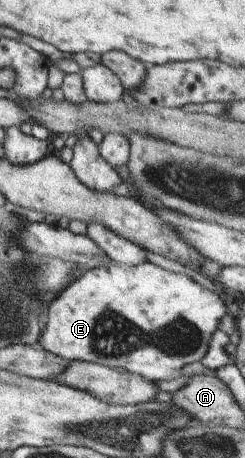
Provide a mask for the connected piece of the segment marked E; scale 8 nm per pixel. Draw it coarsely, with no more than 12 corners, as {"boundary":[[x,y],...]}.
{"boundary":[[150,262],[84,272],[36,345],[153,382],[204,357],[221,296]]}

